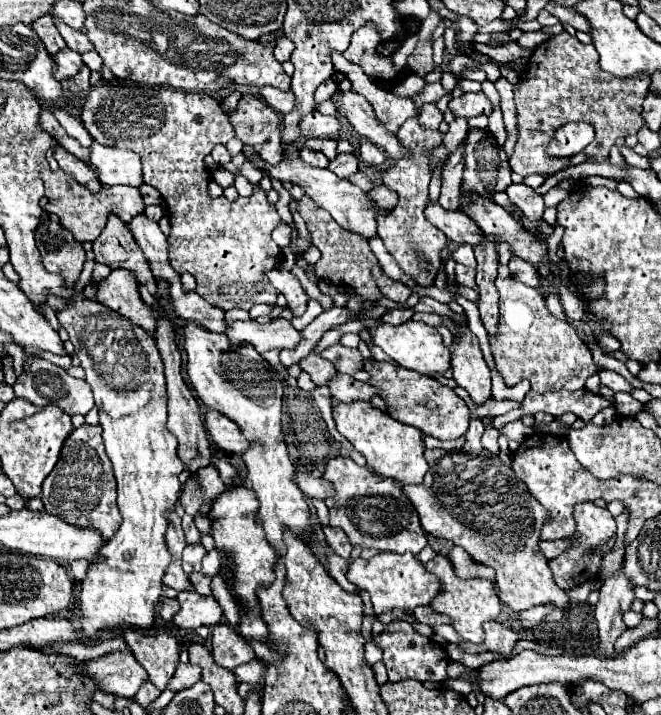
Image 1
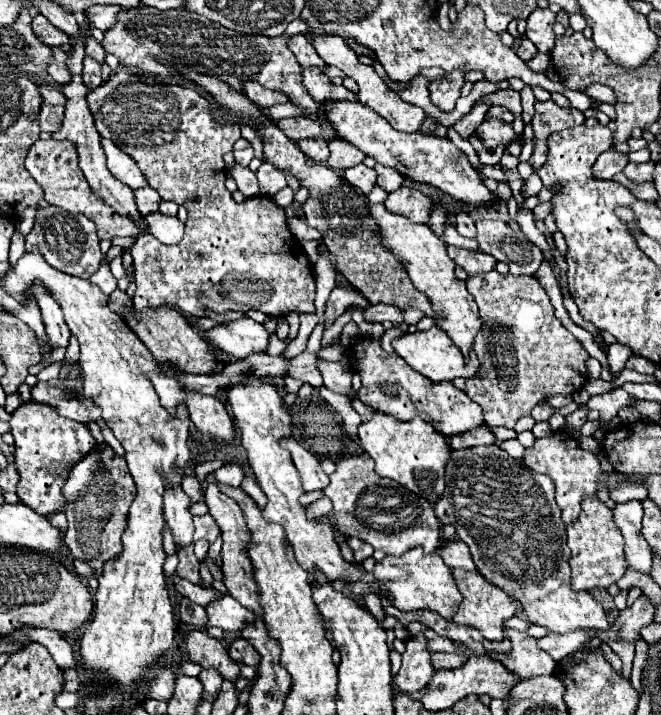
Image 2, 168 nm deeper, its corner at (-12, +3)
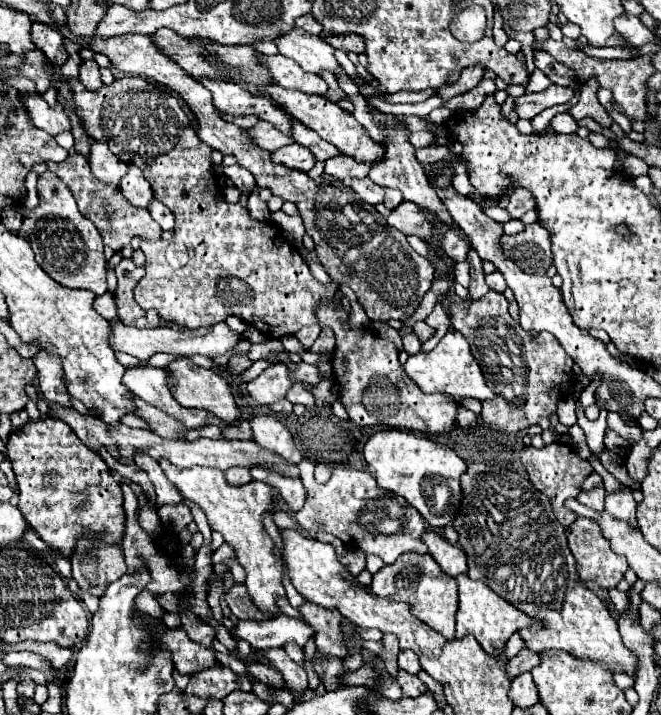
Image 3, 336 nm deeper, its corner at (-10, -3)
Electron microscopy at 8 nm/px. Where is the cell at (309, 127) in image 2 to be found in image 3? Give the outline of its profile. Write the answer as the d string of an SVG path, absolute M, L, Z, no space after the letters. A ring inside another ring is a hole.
M258 122L258 124L256 124L254 128L250 128L248 132L250 132L252 140L254 140L258 146L262 146L262 148L266 148L266 150L270 150L270 152L276 152L276 150L280 150L282 146L288 146L288 144L294 142L292 134L280 132L280 130L278 130L274 124L270 124L270 122Z

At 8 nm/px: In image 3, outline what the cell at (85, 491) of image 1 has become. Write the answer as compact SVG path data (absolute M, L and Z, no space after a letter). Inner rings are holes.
M82 532L78 536L70 564L72 576L78 580L78 586L94 596L102 596L104 590L126 572L120 542L102 542L88 532Z

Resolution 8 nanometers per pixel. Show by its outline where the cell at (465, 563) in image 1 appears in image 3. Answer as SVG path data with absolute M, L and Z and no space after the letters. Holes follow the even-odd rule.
M428 530L422 536L422 542L428 546L428 552L432 554L432 558L438 562L438 566L448 574L448 576L456 576L456 574L464 574L466 568L466 554L462 552L462 548L446 542L440 534Z

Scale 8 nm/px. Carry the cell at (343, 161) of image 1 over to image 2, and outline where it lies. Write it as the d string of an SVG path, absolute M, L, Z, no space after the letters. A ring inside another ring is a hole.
M358 164L354 168L348 168L348 172L344 172L344 178L358 190L362 190L362 194L370 194L372 188L376 186L376 172L364 164Z

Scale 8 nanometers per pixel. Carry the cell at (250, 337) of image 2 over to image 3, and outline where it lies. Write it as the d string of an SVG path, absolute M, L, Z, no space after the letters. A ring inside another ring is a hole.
M112 322L112 336L110 336L110 346L114 350L128 352L130 356L136 356L140 360L148 360L156 352L168 352L174 356L206 356L206 358L220 358L222 354L234 350L238 342L242 340L242 334L230 330L226 322L218 322L210 326L210 330L178 330L174 326L160 326L160 328L148 328L140 330L134 326L126 326L122 322Z

